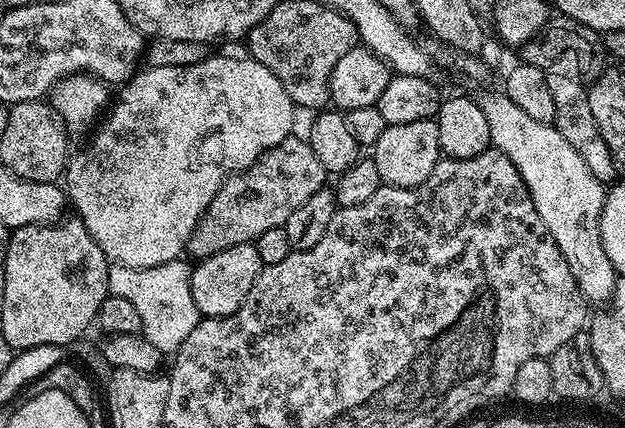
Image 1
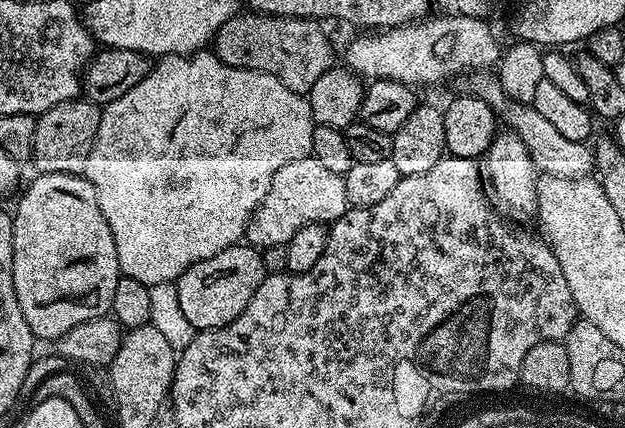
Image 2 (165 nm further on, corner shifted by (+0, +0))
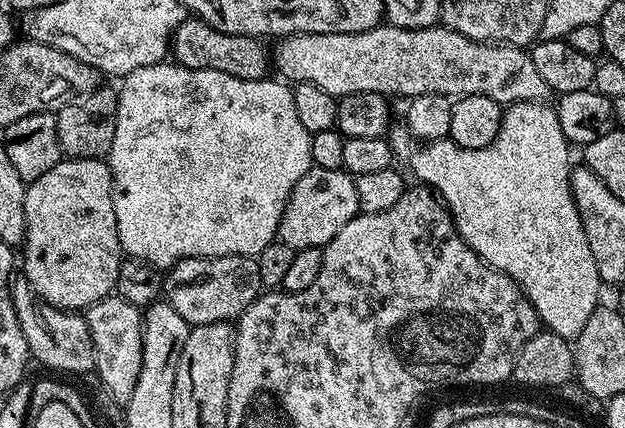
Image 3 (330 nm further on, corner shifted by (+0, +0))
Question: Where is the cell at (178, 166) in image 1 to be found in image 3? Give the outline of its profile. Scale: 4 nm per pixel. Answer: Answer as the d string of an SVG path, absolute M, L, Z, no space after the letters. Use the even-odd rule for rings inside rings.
M161 62L154 66L142 66L138 70L134 70L130 75L123 77L118 84L118 118L114 126L114 142L110 146L106 157L108 169L112 171L112 197L114 198L114 218L118 222L118 238L120 239L120 250L125 257L134 260L144 260L147 264L153 264L154 267L167 270L179 260L186 258L198 258L199 256L255 256L262 250L266 250L266 246L271 240L277 239L280 223L282 222L282 214L286 210L286 202L290 198L290 194L294 190L294 186L298 186L298 182L302 182L302 178L311 168L312 163L312 133L306 130L306 126L298 118L298 106L296 105L295 91L287 83L281 82L279 79L265 78L263 80L247 80L246 78L234 78L234 74L222 74L222 70L194 70L187 68L175 62Z

